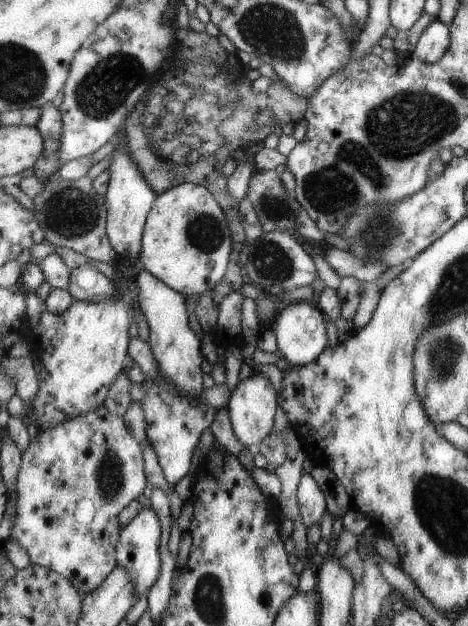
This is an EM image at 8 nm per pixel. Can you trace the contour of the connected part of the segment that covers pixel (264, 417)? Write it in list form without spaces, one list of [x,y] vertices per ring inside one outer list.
[[[262,373],[251,374],[239,382],[230,393],[227,409],[234,435],[247,448],[254,450],[273,430],[273,418],[277,412],[277,392],[273,390],[271,382]]]

